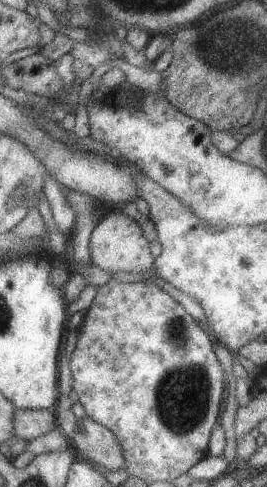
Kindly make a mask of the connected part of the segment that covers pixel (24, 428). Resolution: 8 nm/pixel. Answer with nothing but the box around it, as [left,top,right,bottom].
[17,409,59,441]

